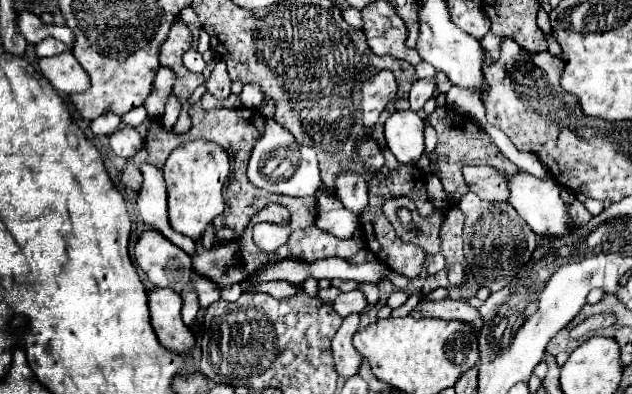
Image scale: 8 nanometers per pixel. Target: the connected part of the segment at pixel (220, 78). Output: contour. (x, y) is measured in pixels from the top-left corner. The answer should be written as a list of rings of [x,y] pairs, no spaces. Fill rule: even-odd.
[[[217,61],[217,65],[215,65],[215,69],[211,71],[211,77],[209,77],[209,81],[205,83],[205,89],[213,95],[213,97],[217,97],[217,99],[227,99],[229,95],[231,95],[231,79],[229,79],[229,75],[227,75],[227,67],[225,67],[225,63],[223,61]]]

